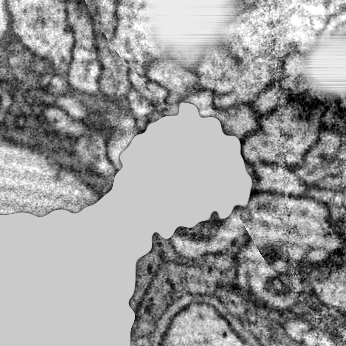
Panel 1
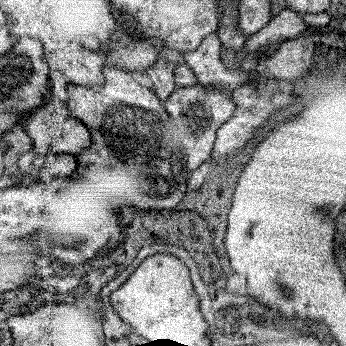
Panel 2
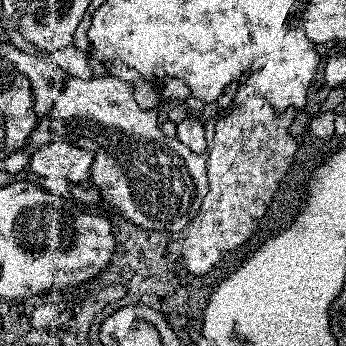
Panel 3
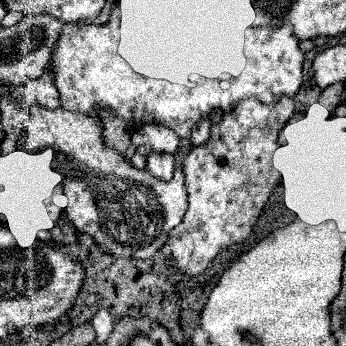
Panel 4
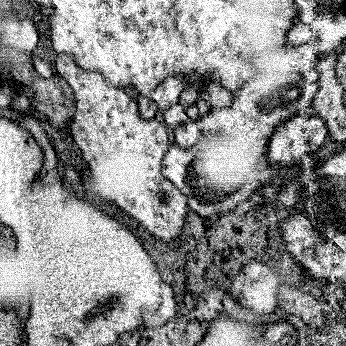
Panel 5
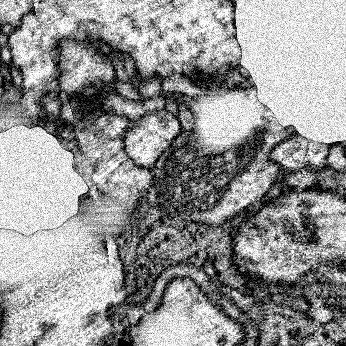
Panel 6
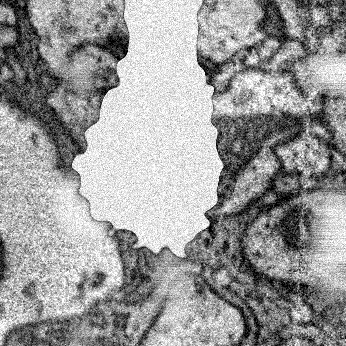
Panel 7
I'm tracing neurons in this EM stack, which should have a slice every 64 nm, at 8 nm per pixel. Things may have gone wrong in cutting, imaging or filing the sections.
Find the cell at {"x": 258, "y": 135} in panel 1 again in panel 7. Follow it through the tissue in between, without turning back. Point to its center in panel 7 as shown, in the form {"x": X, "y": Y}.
{"x": 307, "y": 154}

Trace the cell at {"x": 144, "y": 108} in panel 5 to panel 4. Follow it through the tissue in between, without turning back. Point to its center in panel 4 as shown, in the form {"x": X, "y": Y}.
{"x": 201, "y": 133}

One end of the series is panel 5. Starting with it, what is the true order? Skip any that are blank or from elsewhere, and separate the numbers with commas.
5, 4, 3, 7, 6, 2, 1

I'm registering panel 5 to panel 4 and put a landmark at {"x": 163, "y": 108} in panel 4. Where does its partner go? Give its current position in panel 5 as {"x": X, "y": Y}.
{"x": 166, "y": 55}

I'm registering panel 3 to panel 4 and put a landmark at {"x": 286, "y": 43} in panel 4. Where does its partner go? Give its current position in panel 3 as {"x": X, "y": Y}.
{"x": 296, "y": 49}

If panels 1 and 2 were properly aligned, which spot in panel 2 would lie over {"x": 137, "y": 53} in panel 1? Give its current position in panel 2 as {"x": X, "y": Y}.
{"x": 180, "y": 26}

